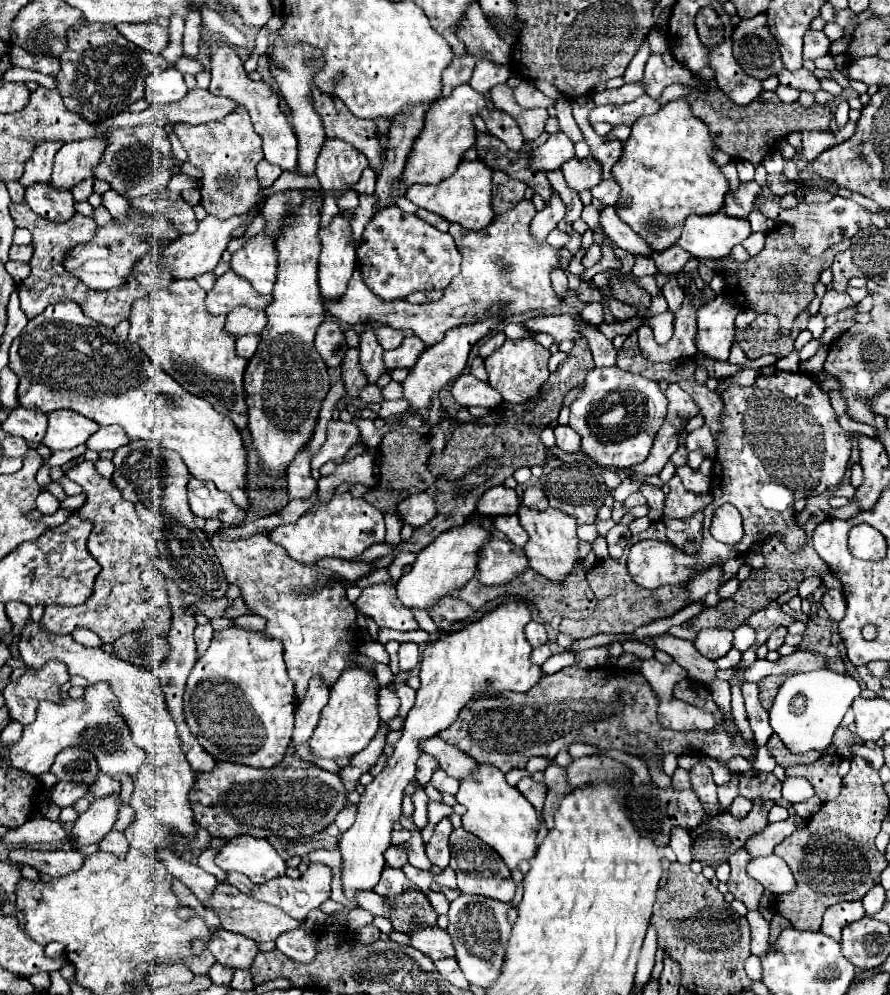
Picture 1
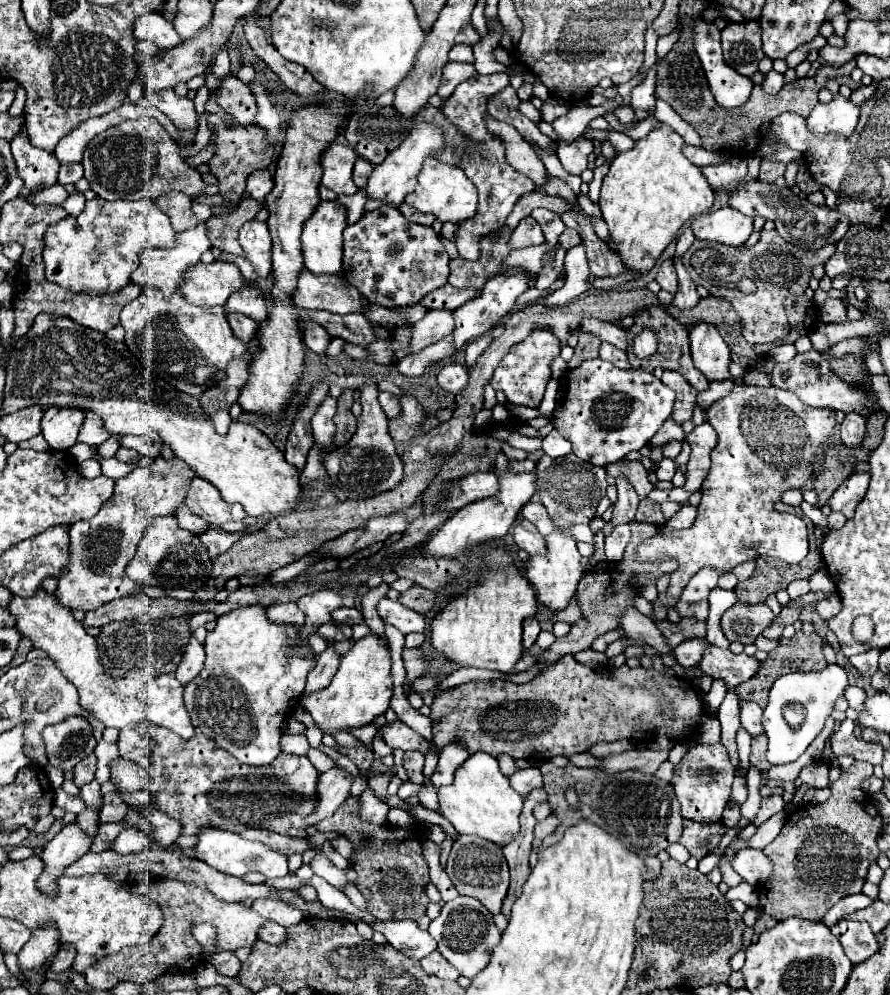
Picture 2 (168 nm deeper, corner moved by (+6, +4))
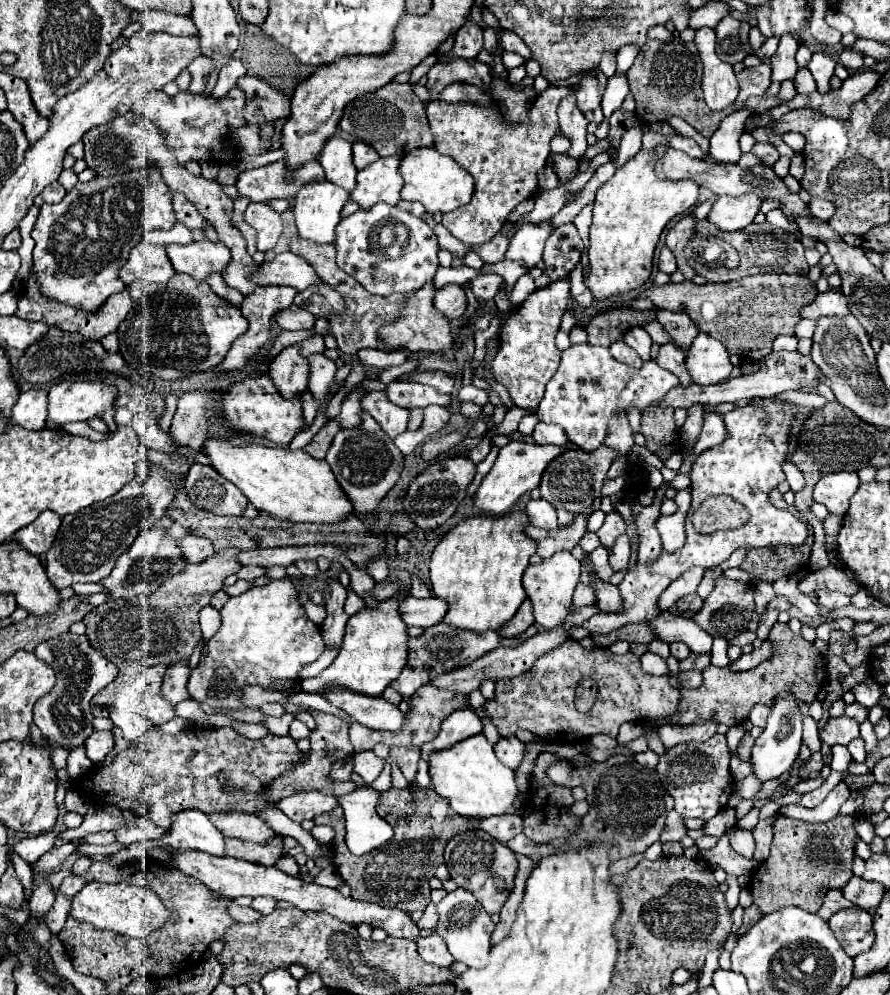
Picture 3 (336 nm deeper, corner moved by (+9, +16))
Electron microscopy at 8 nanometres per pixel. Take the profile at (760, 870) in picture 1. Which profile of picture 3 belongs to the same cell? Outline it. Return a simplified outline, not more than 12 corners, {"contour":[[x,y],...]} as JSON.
{"contour":[[749,830],[731,832],[737,854],[753,858],[755,840]]}

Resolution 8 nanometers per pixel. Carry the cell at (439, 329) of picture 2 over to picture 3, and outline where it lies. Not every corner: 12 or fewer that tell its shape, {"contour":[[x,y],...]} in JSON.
{"contour":[[457,284],[437,290],[433,308],[447,320],[461,318],[467,306]]}

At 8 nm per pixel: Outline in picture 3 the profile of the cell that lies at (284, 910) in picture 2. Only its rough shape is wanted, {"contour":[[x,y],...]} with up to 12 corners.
{"contour":[[269,896],[253,898],[251,908],[261,914],[271,914],[277,900]]}

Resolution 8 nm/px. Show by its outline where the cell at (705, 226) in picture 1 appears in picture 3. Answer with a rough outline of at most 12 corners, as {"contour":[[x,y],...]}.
{"contour":[[719,196],[707,220],[723,232],[753,222],[757,196]]}

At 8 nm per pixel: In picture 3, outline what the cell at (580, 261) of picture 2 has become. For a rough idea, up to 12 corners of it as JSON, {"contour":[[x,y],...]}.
{"contour":[[569,276],[529,294],[491,360],[513,404],[537,408],[557,372]]}

